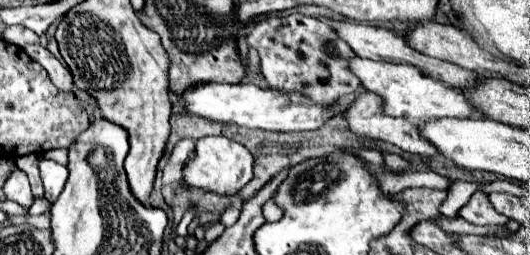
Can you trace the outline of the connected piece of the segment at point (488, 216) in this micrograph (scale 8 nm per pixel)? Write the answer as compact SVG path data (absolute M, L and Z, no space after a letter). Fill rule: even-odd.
M483 191L473 193L473 197L469 199L469 203L465 207L461 207L459 215L473 223L473 225L505 225L509 219L505 215L499 215L491 203L489 203L489 195Z

